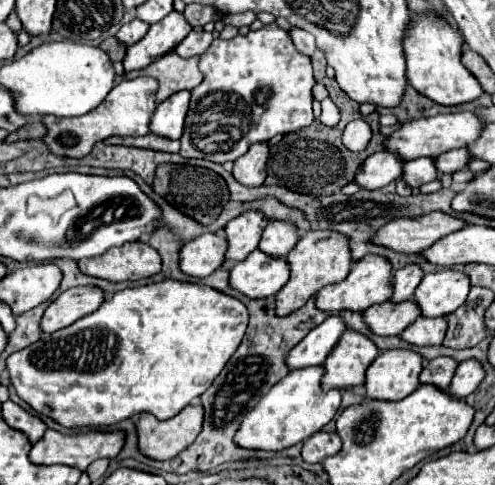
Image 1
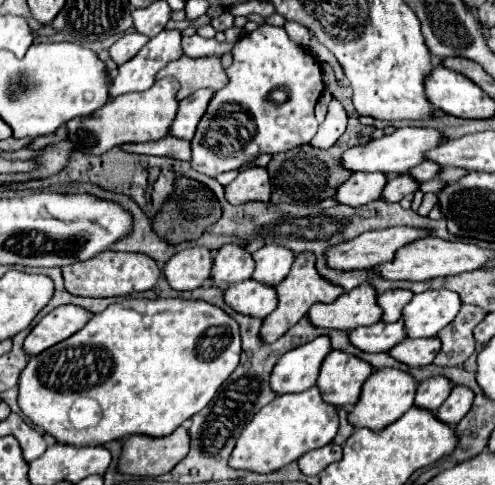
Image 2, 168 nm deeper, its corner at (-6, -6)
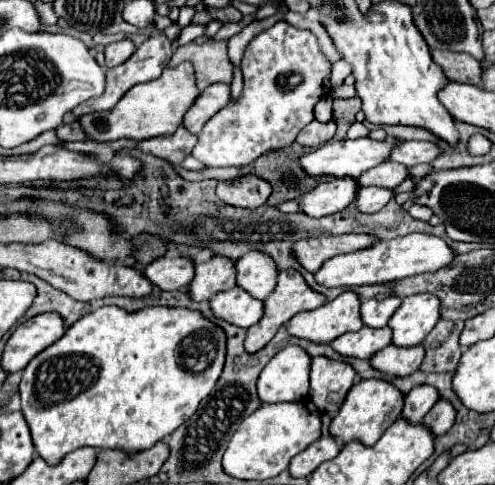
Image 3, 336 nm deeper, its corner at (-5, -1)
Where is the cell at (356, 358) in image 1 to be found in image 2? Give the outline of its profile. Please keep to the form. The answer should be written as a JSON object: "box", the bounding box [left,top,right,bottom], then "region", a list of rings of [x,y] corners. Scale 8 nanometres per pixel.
{"box":[318,350,372,406],"region":[[[332,350],[318,374],[318,388],[322,400],[332,406],[352,406],[360,398],[360,388],[372,374],[372,366],[352,354]]]}

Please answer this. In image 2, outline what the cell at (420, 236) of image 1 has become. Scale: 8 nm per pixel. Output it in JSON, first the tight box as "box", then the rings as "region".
{"box":[326,226,428,270],"region":[[[400,226],[388,230],[364,232],[348,242],[328,248],[326,264],[336,270],[366,270],[370,266],[392,260],[398,248],[422,236],[428,236],[428,232],[416,228],[400,228]]]}

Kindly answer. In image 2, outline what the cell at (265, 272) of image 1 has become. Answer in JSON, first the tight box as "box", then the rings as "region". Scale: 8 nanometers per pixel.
{"box":[224,280,276,320],"region":[[[244,280],[226,288],[224,302],[238,314],[264,320],[276,308],[276,292],[266,284],[256,284],[256,280]]]}

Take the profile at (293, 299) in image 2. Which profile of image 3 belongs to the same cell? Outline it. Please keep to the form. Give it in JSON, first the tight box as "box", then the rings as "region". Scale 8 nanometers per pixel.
{"box":[245,269,327,353],"region":[[[297,269],[281,271],[281,273],[279,273],[279,279],[277,279],[275,291],[265,299],[265,315],[263,315],[263,319],[261,319],[259,323],[255,323],[253,327],[249,327],[249,331],[247,331],[245,349],[247,349],[249,353],[259,351],[263,345],[267,345],[267,343],[275,337],[277,329],[279,329],[283,323],[287,323],[293,315],[297,315],[299,311],[307,311],[307,309],[317,309],[317,307],[321,307],[321,305],[325,305],[325,303],[327,303],[327,297],[325,297],[323,293],[313,291]]]}

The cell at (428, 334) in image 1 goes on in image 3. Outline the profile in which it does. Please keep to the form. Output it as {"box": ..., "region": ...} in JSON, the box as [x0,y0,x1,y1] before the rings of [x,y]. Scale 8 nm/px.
{"box":[371,345,423,375],"region":[[[387,345],[371,357],[371,365],[389,375],[409,375],[419,369],[423,361],[423,345],[415,347],[395,347]]]}

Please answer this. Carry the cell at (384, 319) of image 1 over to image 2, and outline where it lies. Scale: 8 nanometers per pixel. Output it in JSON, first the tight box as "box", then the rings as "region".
{"box":[348,320,404,352],"region":[[[398,320],[394,324],[376,322],[368,328],[356,328],[348,334],[350,344],[362,352],[388,352],[392,346],[400,344],[404,336],[404,322]]]}

